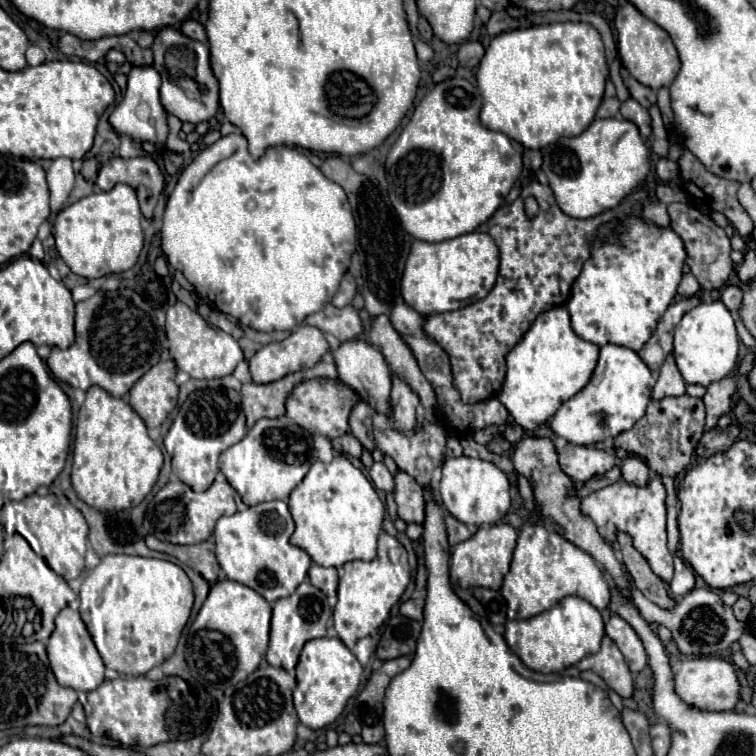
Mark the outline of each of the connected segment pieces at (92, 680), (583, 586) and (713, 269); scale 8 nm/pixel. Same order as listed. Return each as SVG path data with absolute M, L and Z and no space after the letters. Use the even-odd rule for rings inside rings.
M66 606L56 616L56 630L52 632L52 636L48 640L48 658L50 658L50 668L60 686L90 692L104 682L104 662L102 662L80 614L76 610L72 610L70 606Z
M526 524L520 528L510 572L504 576L502 596L506 600L510 620L532 618L552 608L552 604L560 602L564 596L580 596L598 610L608 608L612 598L610 584L594 558L568 542L562 534L554 530L550 534L542 524Z
M668 204L668 214L670 214L670 228L682 238L684 248L686 248L686 264L690 266L690 272L696 276L700 286L704 290L718 290L726 284L728 276L732 274L734 262L730 260L730 238L726 232L716 226L710 216L702 214L690 204Z

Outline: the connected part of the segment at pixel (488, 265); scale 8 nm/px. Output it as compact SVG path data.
M470 232L438 244L414 240L402 276L402 298L422 316L458 310L470 300L484 298L492 290L498 278L498 266L498 246L484 232Z

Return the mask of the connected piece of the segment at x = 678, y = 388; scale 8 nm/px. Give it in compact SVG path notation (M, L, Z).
M668 354L666 362L660 368L660 376L658 376L658 382L652 390L652 398L662 400L666 396L682 396L682 394L686 394L686 382L676 368L674 356Z

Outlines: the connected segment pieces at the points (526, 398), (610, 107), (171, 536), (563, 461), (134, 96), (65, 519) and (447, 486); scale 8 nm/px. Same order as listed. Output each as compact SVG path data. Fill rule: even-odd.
M564 304L542 312L522 336L522 340L506 354L506 378L498 392L500 402L512 420L524 430L536 430L556 414L562 402L578 394L590 380L600 348L582 340L570 326L570 314Z
M608 80L606 82L606 94L604 94L604 100L596 112L596 118L612 118L612 116L618 116L618 110L620 110L620 100L616 98L616 90L614 90L614 84Z
M218 474L214 484L204 492L194 492L184 482L168 482L148 504L146 508L146 526L148 532L156 538L172 544L198 544L212 536L216 520L222 514L234 514L237 511L234 494L236 490L228 484L228 480Z
M566 444L564 448L556 450L560 468L574 480L574 482L586 482L592 476L604 474L610 468L616 466L616 458L608 454L606 450L590 448L590 446L576 446Z
M134 66L128 74L128 88L122 98L122 102L114 108L110 114L110 124L116 130L116 134L130 136L134 142L152 142L152 144L164 144L168 138L168 122L166 122L166 110L160 104L160 74L152 66Z
M49 493L45 496L31 494L21 501L2 502L1 516L5 537L8 534L21 534L31 548L43 558L48 566L60 574L64 580L74 580L84 570L84 554L88 540L88 524L78 508L74 508L68 499Z
M446 458L442 464L440 494L446 510L464 524L488 526L502 520L510 508L510 482L508 476L492 462L480 458Z

